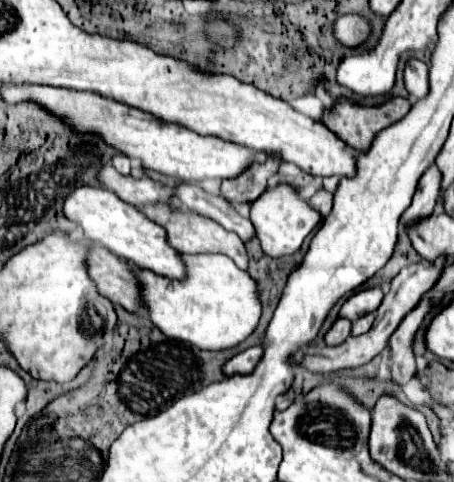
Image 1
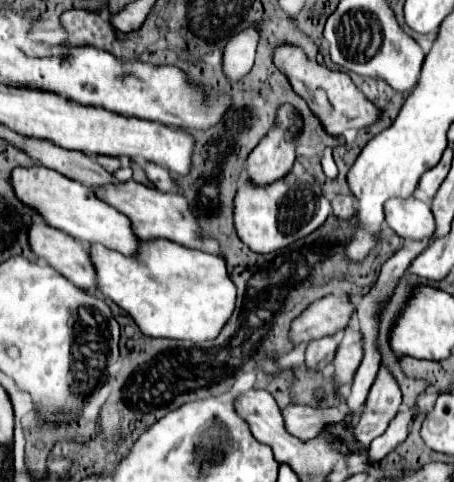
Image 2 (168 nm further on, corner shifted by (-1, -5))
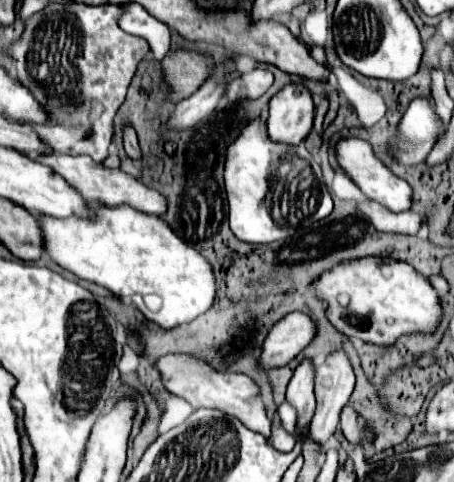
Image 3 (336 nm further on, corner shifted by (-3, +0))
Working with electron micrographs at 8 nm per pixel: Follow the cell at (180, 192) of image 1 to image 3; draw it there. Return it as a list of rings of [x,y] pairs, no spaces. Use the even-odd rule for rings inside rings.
[[[129,123],[123,125],[123,147],[125,147],[125,153],[131,159],[135,159],[135,161],[141,159],[141,149],[137,145],[137,135],[135,135],[135,131],[133,131],[133,127]]]

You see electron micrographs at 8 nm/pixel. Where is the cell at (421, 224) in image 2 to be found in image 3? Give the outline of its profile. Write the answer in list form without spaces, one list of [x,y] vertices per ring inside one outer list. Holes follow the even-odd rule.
[[[359,137],[339,139],[335,143],[335,157],[337,157],[339,167],[351,177],[351,181],[371,201],[377,201],[377,203],[381,203],[383,207],[387,207],[389,211],[395,211],[395,213],[411,207],[411,187],[409,187],[409,183],[389,171],[389,167],[373,153],[373,147],[371,147],[369,141],[359,139]]]

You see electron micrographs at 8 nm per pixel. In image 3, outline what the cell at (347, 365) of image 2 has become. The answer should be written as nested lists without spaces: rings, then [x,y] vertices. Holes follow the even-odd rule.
[[[343,351],[329,355],[315,367],[315,399],[317,411],[311,421],[311,435],[317,443],[325,443],[339,425],[341,407],[347,405],[355,387],[351,363]]]

